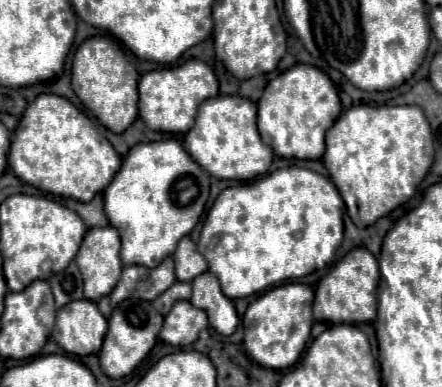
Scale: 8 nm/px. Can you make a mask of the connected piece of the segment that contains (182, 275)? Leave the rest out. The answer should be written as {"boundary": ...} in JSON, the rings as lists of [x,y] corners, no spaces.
{"boundary":[[[184,237],[178,243],[178,249],[176,249],[172,259],[174,259],[174,265],[176,265],[176,279],[178,281],[190,283],[198,275],[208,271],[208,263],[204,261],[204,257],[200,257],[200,251],[190,241],[190,237]]]}

